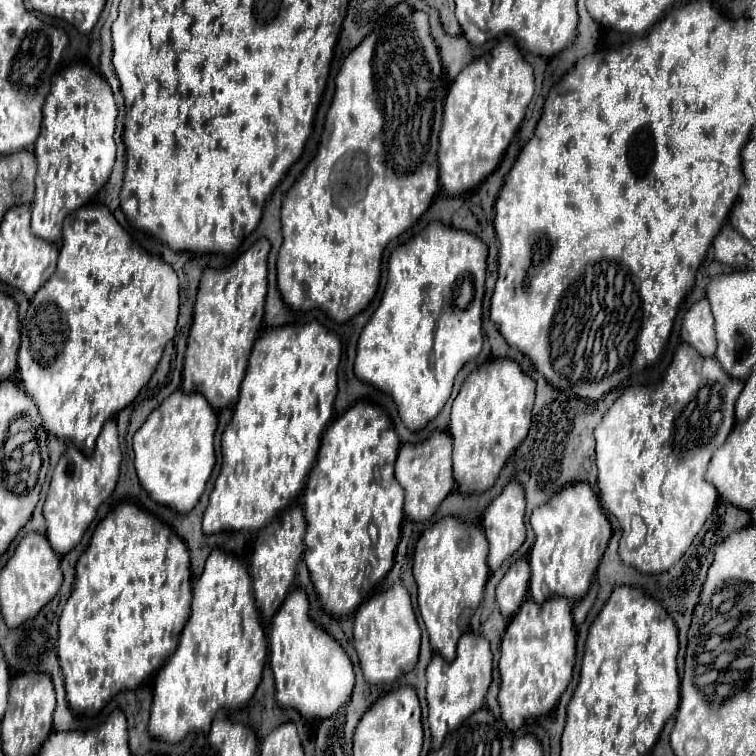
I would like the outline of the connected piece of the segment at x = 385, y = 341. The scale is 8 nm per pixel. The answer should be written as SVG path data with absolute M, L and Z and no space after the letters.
M439 221L391 253L389 281L379 309L361 331L353 371L359 381L393 397L411 431L421 431L439 415L457 373L481 351L485 257L487 247L479 237Z

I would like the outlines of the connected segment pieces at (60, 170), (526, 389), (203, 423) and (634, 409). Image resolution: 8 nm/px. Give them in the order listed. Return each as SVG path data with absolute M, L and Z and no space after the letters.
M77 63L69 67L67 71L61 71L51 81L51 91L47 95L47 101L43 105L43 125L41 133L35 143L35 159L37 159L37 189L35 199L31 203L31 231L51 243L61 243L61 227L65 217L73 211L85 205L107 181L115 163L115 119L117 119L117 107L113 93L109 85L105 85L105 79L93 71L85 63Z
M493 359L465 379L453 401L449 421L453 437L453 477L459 493L483 493L495 485L501 469L529 433L533 401L533 379L515 361Z
M175 391L135 431L133 451L137 477L155 503L179 515L187 515L197 505L215 465L215 429L217 413L205 395Z
M681 343L671 367L657 387L627 389L603 415L599 427L595 429L599 489L603 505L623 527L619 557L625 565L651 575L667 571L685 555L695 535L715 511L719 495L717 489L705 481L705 469L735 425L733 407L741 389L743 383L729 377L715 359L703 355L697 357L697 349Z

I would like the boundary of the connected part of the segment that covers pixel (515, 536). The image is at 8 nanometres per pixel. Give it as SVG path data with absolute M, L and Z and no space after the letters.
M511 481L503 489L503 493L497 499L493 499L493 503L489 505L489 509L483 517L483 531L489 541L489 555L487 555L489 573L495 573L503 565L503 561L509 559L525 543L527 529L525 529L523 517L525 517L525 495L521 493L521 485Z

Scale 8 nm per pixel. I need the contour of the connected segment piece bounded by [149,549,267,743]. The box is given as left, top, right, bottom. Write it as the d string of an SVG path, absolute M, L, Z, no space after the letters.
M213 549L205 563L203 575L193 583L191 615L181 633L179 647L173 653L173 657L169 657L167 665L163 665L163 669L157 673L149 719L149 735L159 741L179 743L187 737L189 731L207 733L219 709L237 709L247 705L261 681L265 657L267 641L253 601L249 571L235 555L225 553L221 549Z

